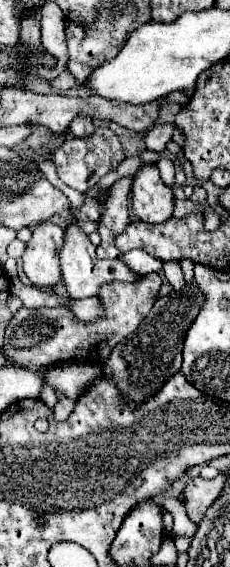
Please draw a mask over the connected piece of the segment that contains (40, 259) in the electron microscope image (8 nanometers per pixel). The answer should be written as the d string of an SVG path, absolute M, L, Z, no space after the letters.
M44 221L34 229L32 239L28 241L22 255L24 273L32 285L48 289L60 281L58 253L62 249L62 241L64 229L54 225L52 221Z

